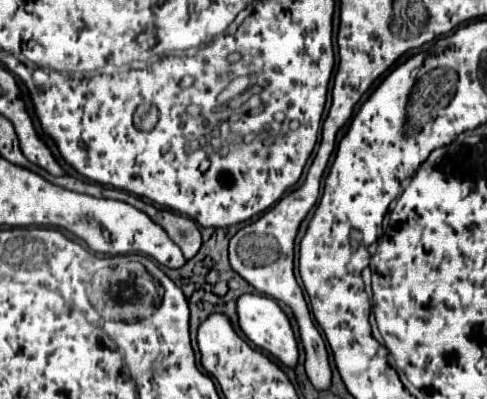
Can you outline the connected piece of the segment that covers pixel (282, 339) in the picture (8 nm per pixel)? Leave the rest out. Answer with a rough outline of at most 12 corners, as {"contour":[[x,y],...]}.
{"contour":[[266,295],[238,299],[240,329],[286,367],[298,363],[288,315]]}

